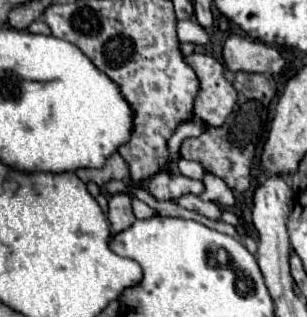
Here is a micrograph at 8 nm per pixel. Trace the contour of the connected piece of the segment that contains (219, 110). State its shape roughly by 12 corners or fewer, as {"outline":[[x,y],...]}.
{"outline":[[200,52],[188,56],[202,86],[194,116],[222,126],[236,104],[224,64]]}

